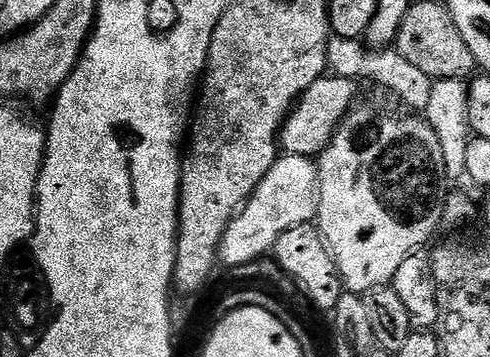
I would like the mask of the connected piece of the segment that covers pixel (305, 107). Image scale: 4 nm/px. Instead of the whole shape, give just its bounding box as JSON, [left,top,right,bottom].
[279,77,358,159]

